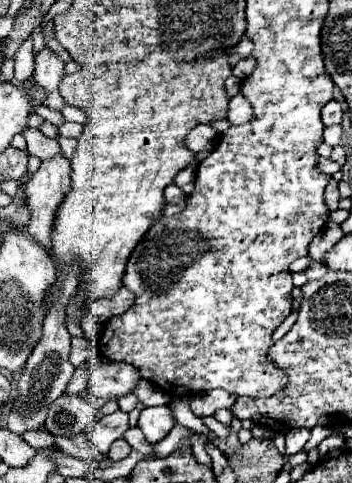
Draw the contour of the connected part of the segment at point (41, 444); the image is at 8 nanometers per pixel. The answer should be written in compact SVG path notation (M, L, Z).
M37 429L37 431L27 431L21 435L33 449L45 449L51 447L55 443L55 437L51 433L47 433L45 429Z

